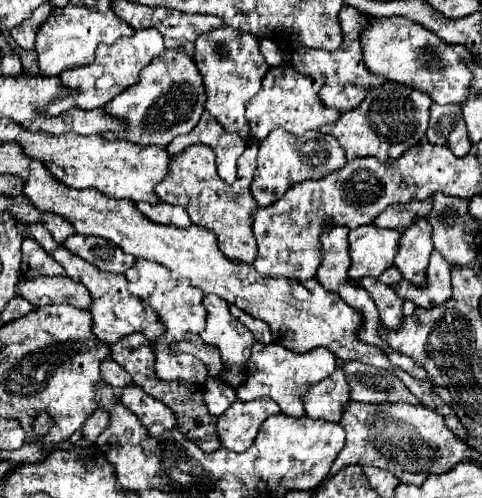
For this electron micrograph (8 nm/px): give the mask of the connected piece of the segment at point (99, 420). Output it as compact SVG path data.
M98 408L98 410L94 412L94 416L90 416L90 420L86 420L86 424L82 426L84 438L88 438L88 440L94 444L96 438L108 428L108 424L110 424L110 414L108 414L108 410Z

